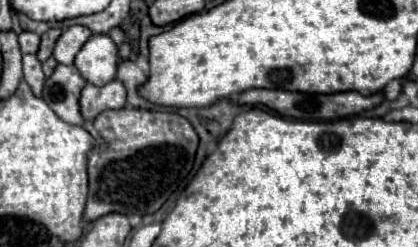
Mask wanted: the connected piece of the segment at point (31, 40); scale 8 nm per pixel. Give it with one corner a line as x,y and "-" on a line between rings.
24,31
18,35
18,41
20,41
22,53
36,53
40,49
40,35
36,35
36,33

